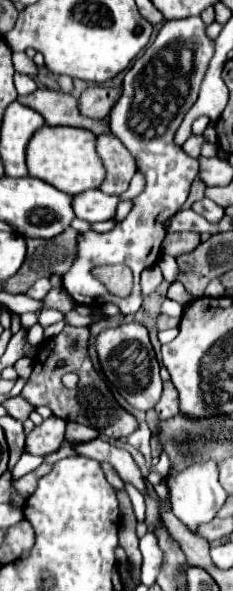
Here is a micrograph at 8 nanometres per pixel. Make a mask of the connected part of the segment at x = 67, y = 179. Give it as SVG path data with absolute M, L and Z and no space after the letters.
M43 125L27 145L29 175L47 181L63 193L79 195L87 189L95 189L103 183L105 169L95 149L95 133L81 127L49 127Z

